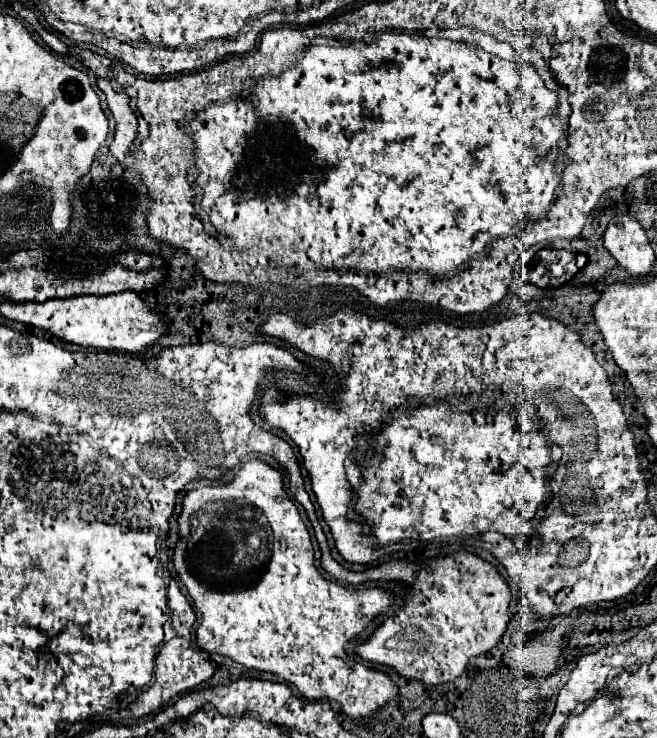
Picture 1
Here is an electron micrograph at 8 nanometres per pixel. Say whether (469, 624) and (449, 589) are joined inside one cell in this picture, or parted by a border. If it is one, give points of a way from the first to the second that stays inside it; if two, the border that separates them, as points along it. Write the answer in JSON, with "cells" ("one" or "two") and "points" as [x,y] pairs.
{"cells":"one","points":[[461,607]]}

